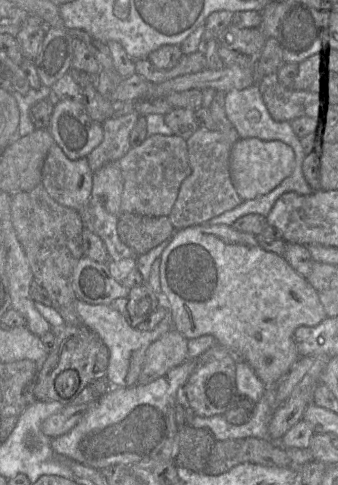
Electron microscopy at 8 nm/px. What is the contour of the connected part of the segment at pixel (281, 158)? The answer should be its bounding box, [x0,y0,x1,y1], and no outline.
[230,137,293,201]

